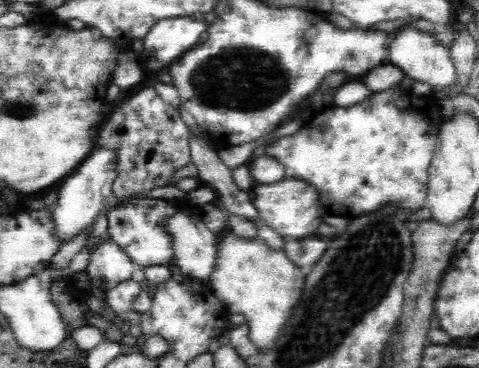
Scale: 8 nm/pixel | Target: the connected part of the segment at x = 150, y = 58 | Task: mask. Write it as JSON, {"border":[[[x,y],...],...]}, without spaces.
{"border":[[[191,17],[172,18],[160,20],[142,40],[145,58],[142,59],[144,69],[158,70],[168,66],[170,62],[176,62],[186,52],[192,50],[193,47],[199,44],[201,34],[207,30],[207,25],[204,21],[194,20]]]}

